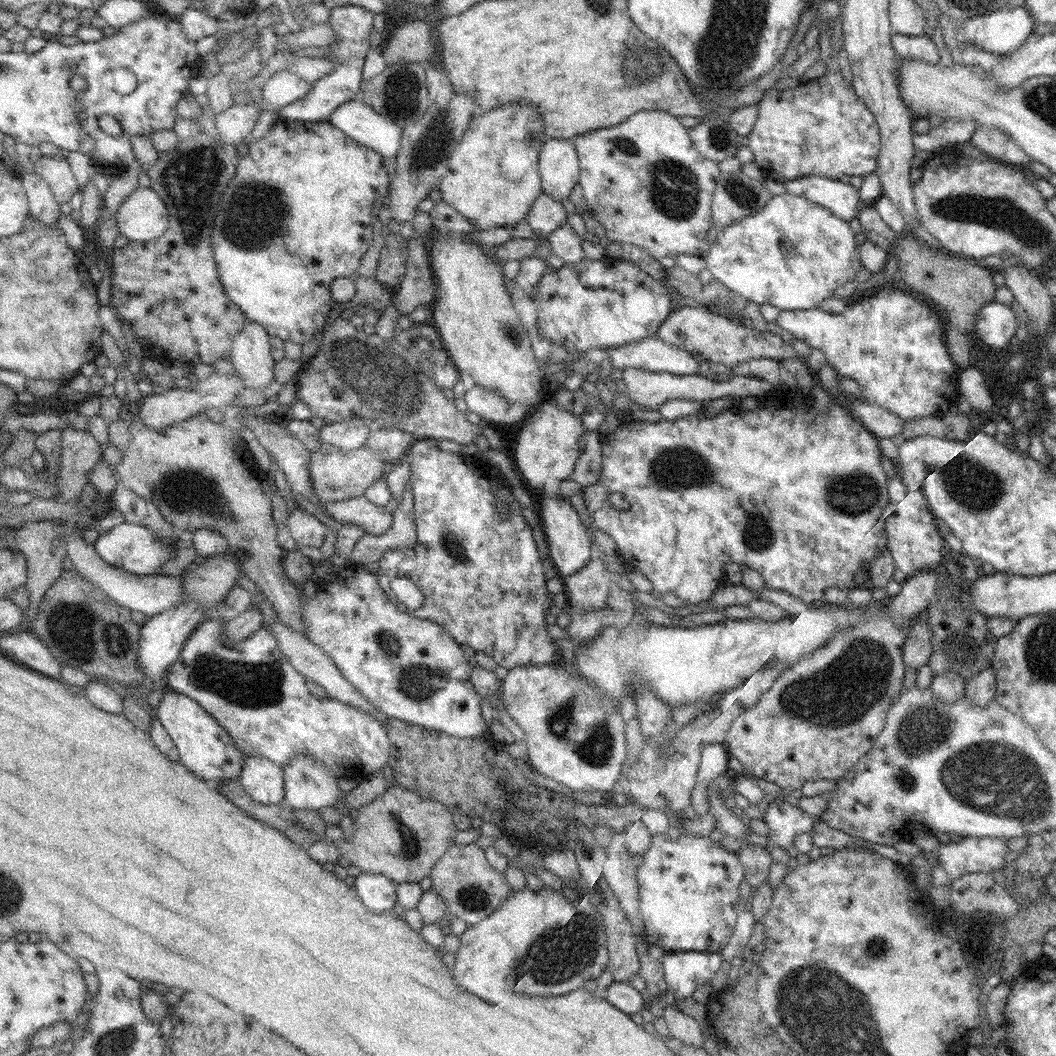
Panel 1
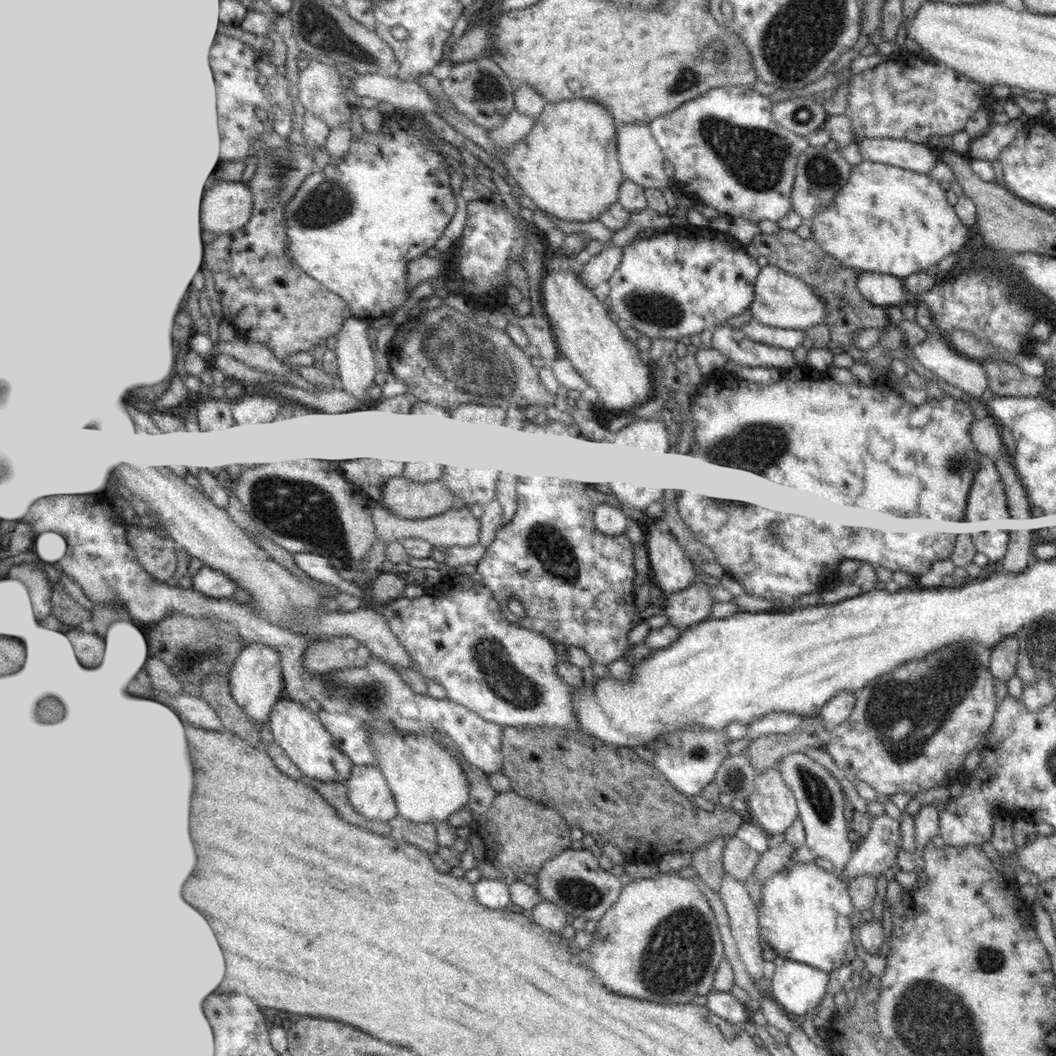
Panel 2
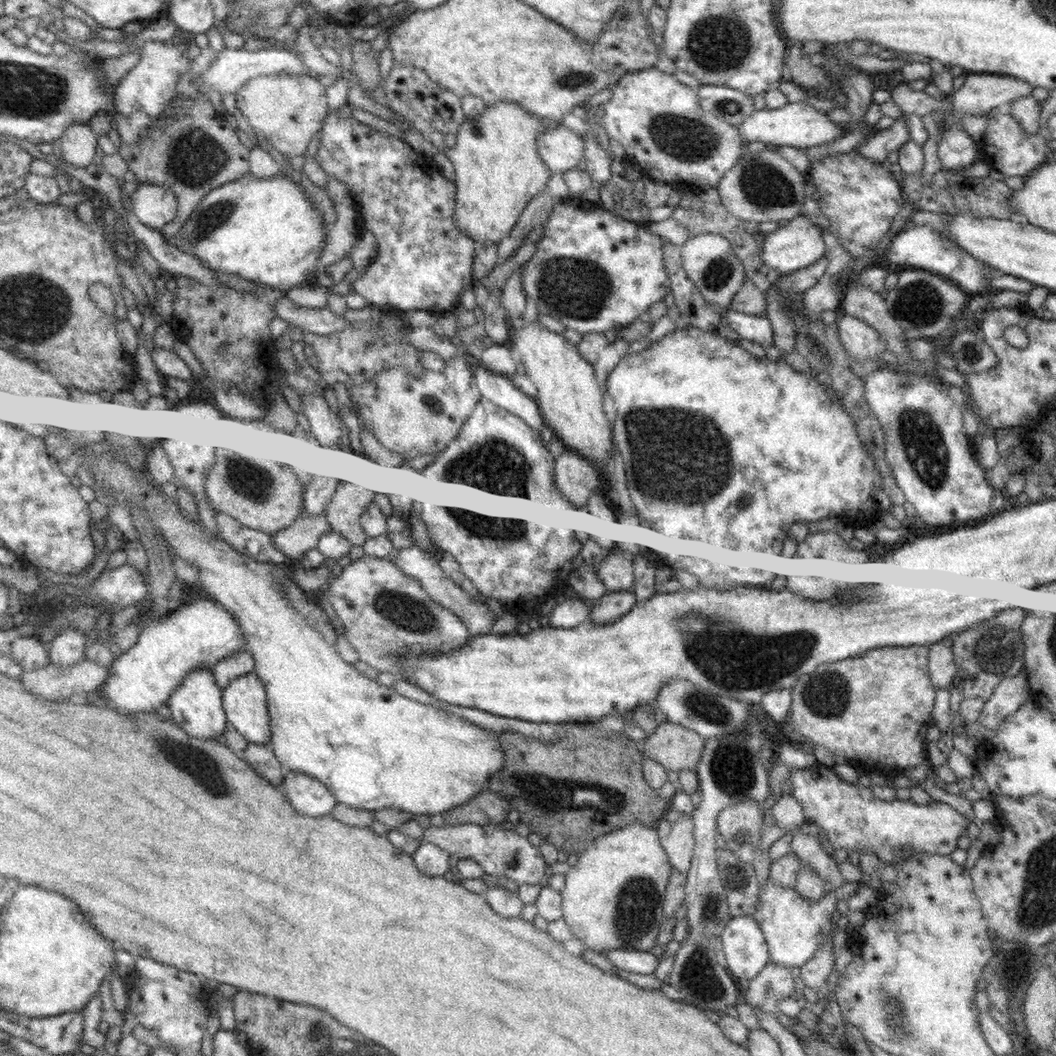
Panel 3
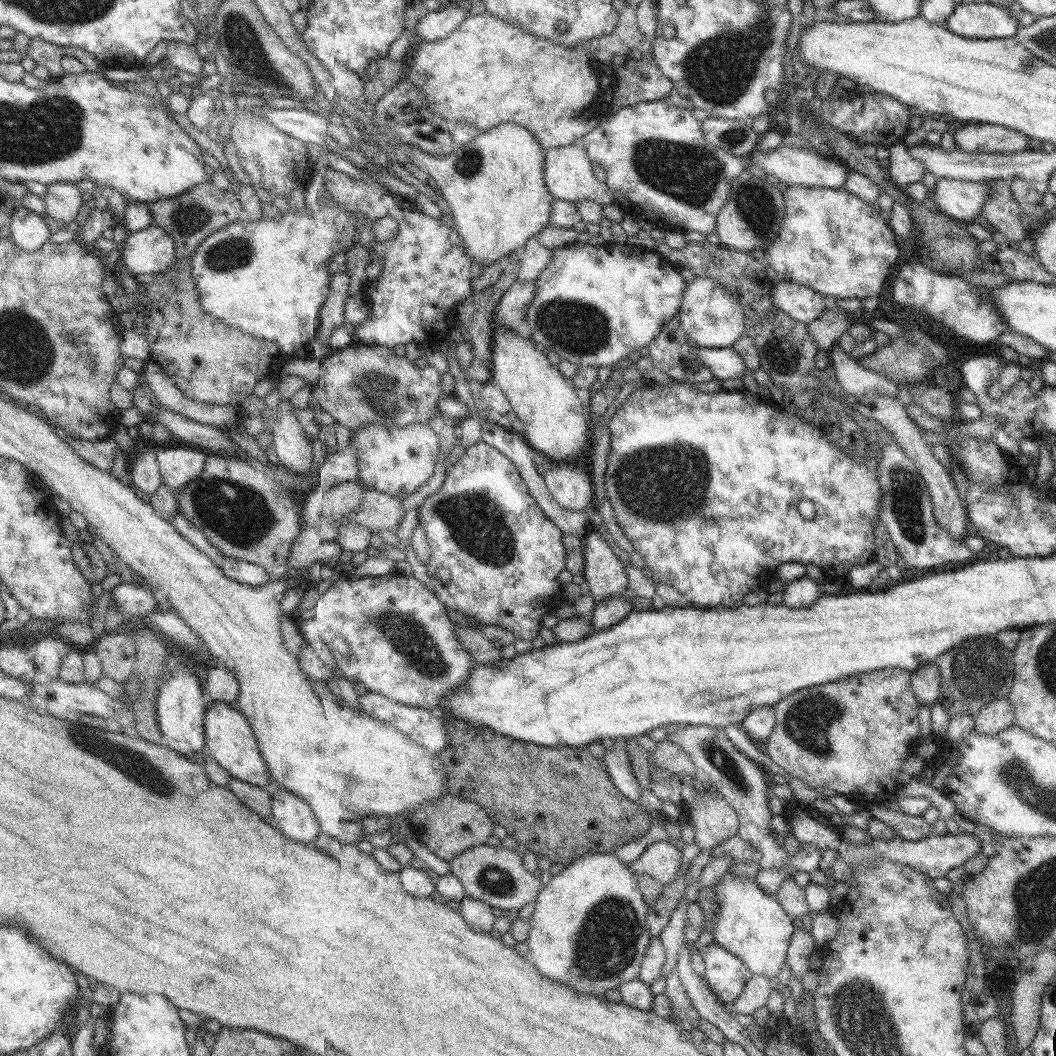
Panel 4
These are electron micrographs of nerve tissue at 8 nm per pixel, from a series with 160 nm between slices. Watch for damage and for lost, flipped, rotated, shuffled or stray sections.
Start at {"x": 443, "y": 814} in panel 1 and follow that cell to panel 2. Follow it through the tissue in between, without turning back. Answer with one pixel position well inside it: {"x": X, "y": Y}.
{"x": 519, "y": 836}

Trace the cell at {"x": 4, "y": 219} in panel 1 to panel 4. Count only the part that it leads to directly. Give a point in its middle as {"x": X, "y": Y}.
{"x": 30, "y": 232}

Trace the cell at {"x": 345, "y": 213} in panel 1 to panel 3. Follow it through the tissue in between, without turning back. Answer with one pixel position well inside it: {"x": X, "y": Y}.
{"x": 263, "y": 229}

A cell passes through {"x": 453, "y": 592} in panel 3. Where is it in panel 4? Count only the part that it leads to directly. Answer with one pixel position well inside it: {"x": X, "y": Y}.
{"x": 478, "y": 649}

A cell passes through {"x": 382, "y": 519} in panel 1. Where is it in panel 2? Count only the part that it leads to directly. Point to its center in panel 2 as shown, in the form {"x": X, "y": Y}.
{"x": 457, "y": 527}

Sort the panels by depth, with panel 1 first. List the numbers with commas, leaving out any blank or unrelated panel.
1, 2, 4, 3

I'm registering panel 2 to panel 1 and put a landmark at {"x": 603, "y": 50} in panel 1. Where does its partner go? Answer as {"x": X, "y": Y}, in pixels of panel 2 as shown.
{"x": 685, "y": 29}

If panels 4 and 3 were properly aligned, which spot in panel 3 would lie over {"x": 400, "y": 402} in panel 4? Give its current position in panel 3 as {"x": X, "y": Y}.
{"x": 416, "y": 365}

